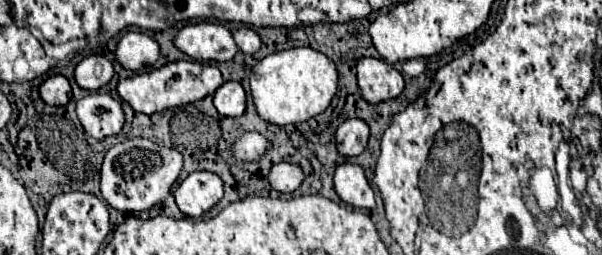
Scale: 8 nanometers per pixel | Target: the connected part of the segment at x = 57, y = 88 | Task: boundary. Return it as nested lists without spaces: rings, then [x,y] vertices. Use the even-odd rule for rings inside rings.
[[[52,75],[46,81],[42,81],[42,85],[40,85],[40,97],[48,105],[66,105],[70,95],[72,95],[70,83],[62,75]]]

